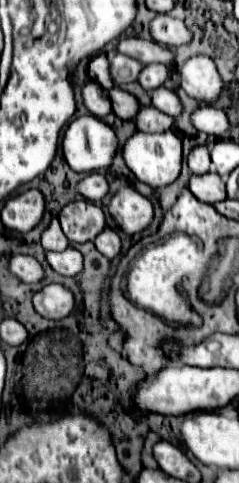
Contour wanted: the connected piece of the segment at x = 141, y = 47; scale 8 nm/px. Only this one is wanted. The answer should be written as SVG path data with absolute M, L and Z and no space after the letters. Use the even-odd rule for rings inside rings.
M124 38L118 42L118 52L128 54L132 58L136 58L138 62L146 64L166 64L166 66L174 66L174 52L168 50L166 46L152 42L152 40L142 40L142 38Z

